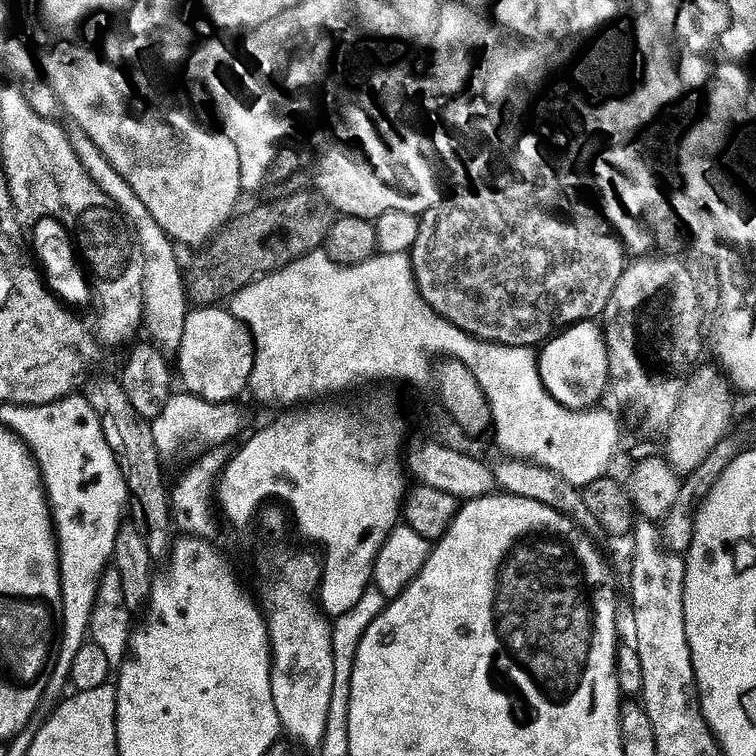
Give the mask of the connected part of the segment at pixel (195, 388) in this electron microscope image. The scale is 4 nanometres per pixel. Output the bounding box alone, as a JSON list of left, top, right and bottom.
[176,306,256,403]

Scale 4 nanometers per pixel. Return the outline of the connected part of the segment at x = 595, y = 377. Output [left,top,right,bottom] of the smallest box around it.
[539,322,610,410]

